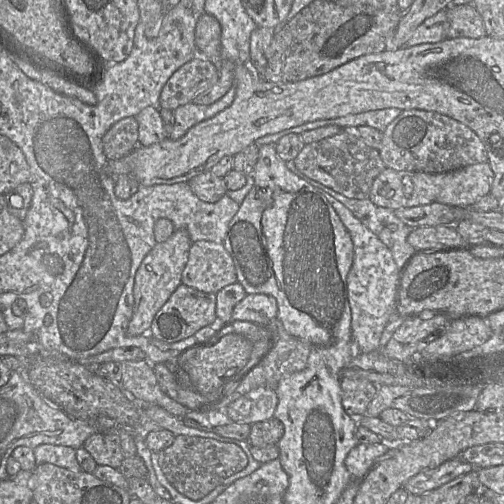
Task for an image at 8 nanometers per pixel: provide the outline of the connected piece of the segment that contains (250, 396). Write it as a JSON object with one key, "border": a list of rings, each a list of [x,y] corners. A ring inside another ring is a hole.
{"border":[[[259,387],[240,396],[224,410],[232,422],[252,425],[272,419],[277,403],[275,389]]]}

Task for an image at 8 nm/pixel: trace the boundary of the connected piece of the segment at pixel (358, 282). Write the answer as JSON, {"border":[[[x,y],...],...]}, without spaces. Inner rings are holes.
{"border":[[[325,192],[325,197],[349,231],[354,245],[354,260],[348,273],[348,299],[351,308],[351,333],[356,354],[385,347],[394,332],[408,317],[396,313],[400,291],[398,267],[390,249],[340,201]]]}

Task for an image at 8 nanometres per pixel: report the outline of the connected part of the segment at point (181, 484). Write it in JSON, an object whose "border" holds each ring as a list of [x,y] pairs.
{"border":[[[185,435],[175,436],[173,444],[158,453],[158,461],[171,485],[191,500],[204,498],[248,464],[245,452],[237,445],[210,438]]]}

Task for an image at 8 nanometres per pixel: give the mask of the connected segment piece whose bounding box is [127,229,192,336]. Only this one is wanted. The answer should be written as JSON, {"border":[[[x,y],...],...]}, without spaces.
{"border":[[[176,229],[166,241],[156,243],[145,256],[135,275],[133,315],[127,327],[129,336],[147,334],[157,312],[182,284],[182,272],[187,263],[191,245],[192,241],[187,230]]]}

